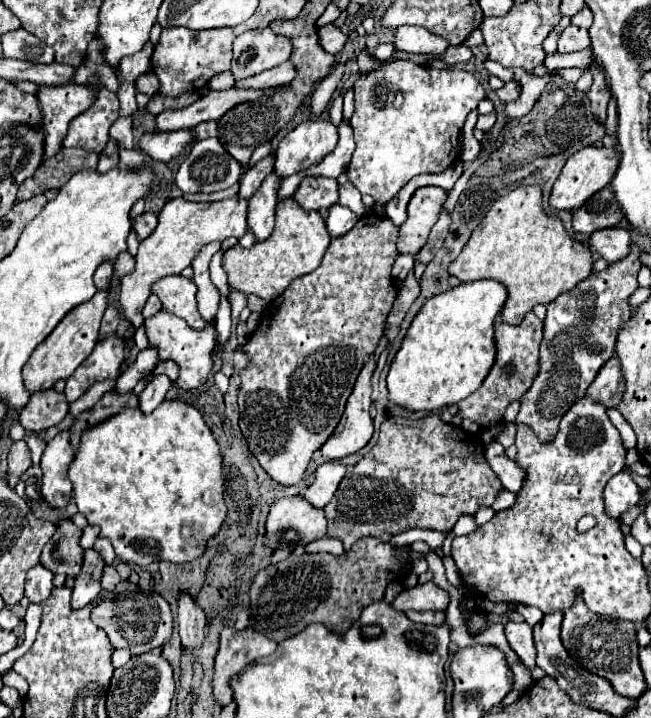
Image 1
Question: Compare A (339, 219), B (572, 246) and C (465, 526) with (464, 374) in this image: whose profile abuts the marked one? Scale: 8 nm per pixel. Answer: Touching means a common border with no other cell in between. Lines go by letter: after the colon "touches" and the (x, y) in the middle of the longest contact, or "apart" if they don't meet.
A: apart
B: touches (498, 281)
C: apart

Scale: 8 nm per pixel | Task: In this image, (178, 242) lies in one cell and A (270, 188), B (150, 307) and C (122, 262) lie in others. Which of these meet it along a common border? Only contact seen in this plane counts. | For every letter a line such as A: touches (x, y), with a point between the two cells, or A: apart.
A: touches (246, 216)
B: touches (143, 307)
C: touches (129, 271)

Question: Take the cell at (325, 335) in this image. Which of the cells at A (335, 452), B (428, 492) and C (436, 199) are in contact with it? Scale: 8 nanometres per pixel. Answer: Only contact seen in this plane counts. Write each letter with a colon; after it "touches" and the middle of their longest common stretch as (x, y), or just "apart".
A: touches (345, 403)
B: apart
C: touches (397, 241)

